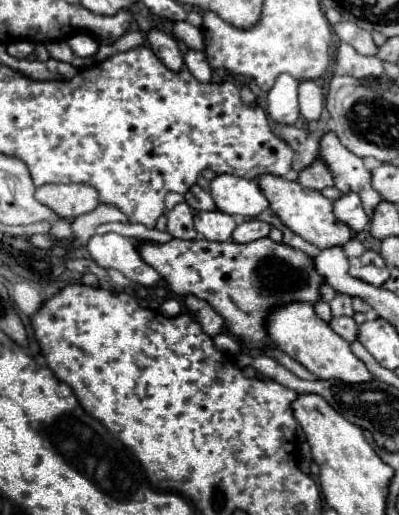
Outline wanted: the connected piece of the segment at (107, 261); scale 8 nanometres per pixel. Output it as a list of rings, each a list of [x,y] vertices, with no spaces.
[[[109,232],[103,236],[91,236],[87,242],[87,252],[101,268],[115,268],[133,282],[153,286],[161,276],[141,260],[135,246],[135,238],[125,238]]]

